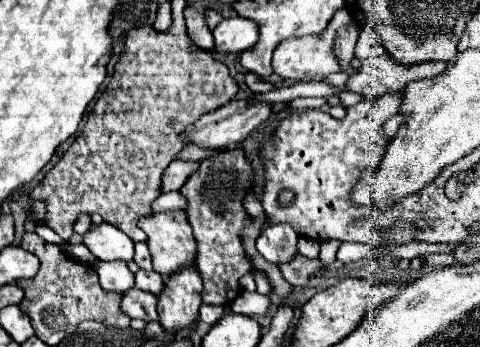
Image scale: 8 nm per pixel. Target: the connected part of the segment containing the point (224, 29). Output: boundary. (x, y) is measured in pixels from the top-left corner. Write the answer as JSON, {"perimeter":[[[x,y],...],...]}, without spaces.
{"perimeter":[[[231,17],[223,19],[215,29],[213,29],[213,51],[217,53],[243,53],[249,47],[253,47],[259,39],[257,23],[251,19],[241,19],[241,17]]]}

